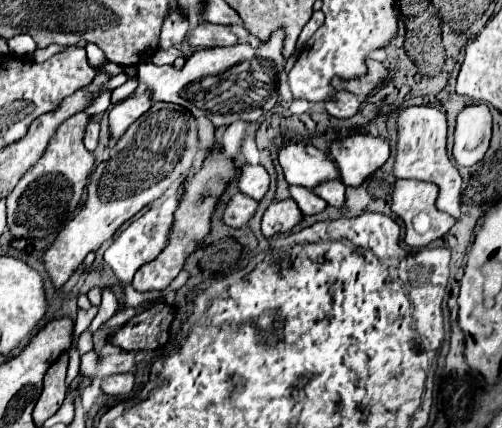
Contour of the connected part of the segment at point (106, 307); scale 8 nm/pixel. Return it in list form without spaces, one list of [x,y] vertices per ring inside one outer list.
[[[104,288],[102,290],[102,301],[99,306],[99,311],[95,318],[89,325],[89,330],[94,333],[99,329],[99,327],[109,320],[118,312],[118,303],[115,295],[110,288]]]

